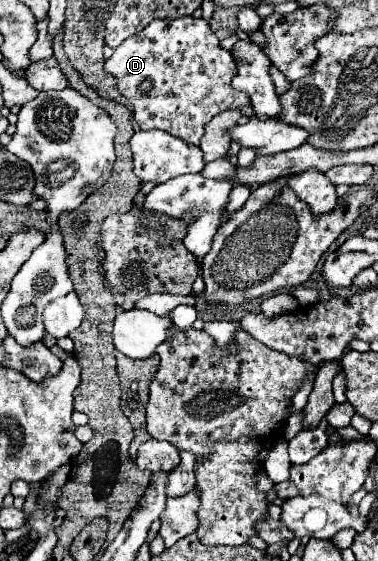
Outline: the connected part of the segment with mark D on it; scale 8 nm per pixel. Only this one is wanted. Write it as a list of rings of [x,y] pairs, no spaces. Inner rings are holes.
[[[180,17],[180,19],[158,19],[128,37],[110,59],[106,59],[104,69],[116,77],[118,91],[130,101],[132,115],[140,129],[160,129],[190,145],[200,145],[206,123],[226,109],[250,107],[246,93],[232,89],[232,79],[236,75],[236,63],[230,51],[218,45],[218,37],[212,33],[204,19]]]

